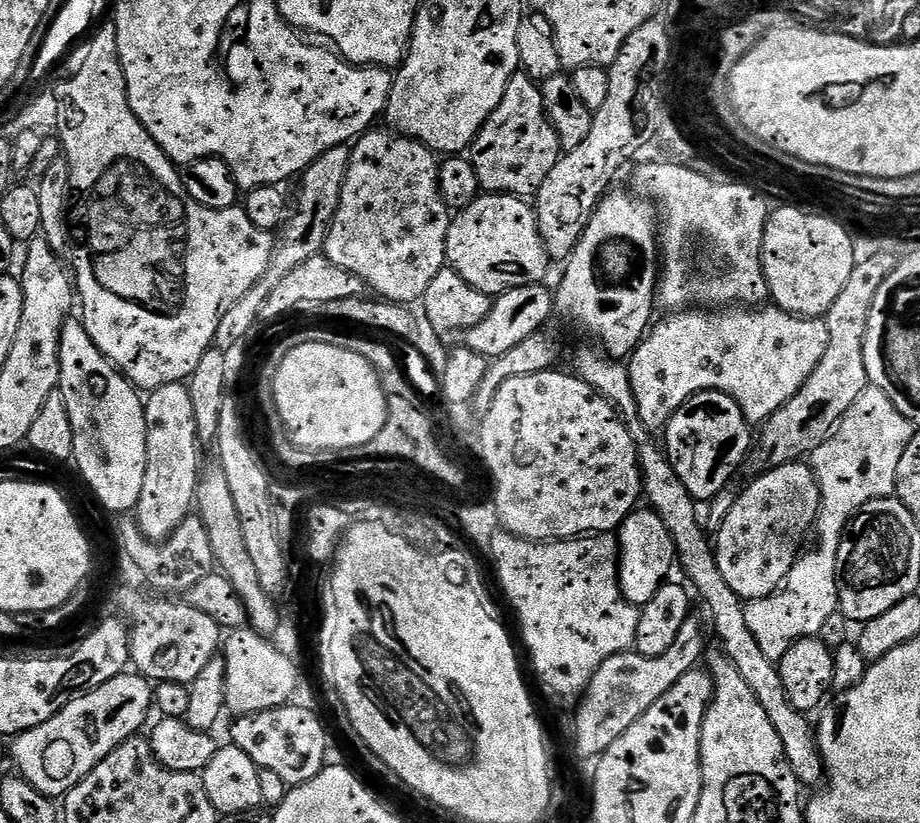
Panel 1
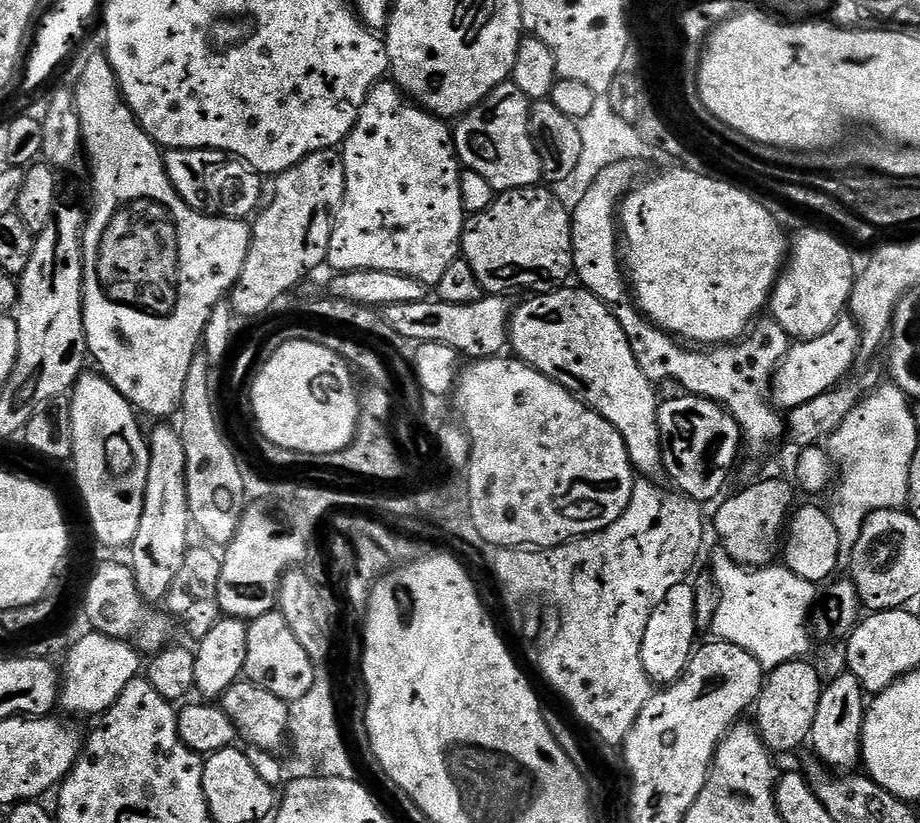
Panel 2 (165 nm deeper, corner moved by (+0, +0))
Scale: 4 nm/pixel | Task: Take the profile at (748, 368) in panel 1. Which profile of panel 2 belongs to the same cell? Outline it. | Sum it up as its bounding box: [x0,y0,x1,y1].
[770,315,860,410]

